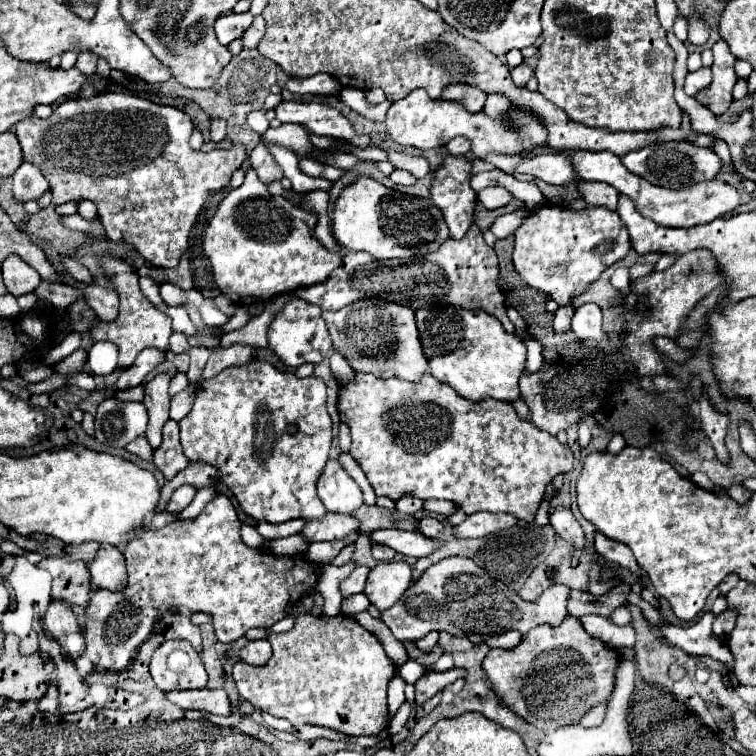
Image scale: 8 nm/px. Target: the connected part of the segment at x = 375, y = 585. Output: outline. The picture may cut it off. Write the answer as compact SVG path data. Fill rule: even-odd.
M403 560L399 562L381 562L371 568L369 578L365 582L365 594L371 604L383 612L391 608L403 592L411 586L411 566Z

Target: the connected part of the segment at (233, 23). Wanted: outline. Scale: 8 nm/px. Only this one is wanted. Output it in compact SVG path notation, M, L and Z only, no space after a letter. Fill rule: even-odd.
M249 12L245 14L225 14L215 22L215 32L221 44L231 44L235 38L241 38L243 32L251 26L253 16Z

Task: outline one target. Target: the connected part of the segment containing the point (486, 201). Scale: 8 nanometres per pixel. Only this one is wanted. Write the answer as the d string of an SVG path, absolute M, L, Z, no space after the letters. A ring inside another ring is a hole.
M491 186L491 188L485 188L479 192L479 202L487 208L487 210L495 210L495 208L501 208L505 206L507 202L511 200L511 194L501 188L501 186Z

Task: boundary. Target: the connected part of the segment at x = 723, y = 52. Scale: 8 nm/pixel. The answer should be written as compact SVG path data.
M719 40L713 46L713 84L705 94L697 94L695 98L703 102L715 116L721 116L727 112L727 108L733 102L733 86L737 82L737 76L733 72L735 58L727 46L725 40Z

